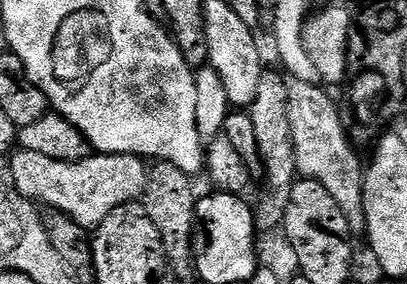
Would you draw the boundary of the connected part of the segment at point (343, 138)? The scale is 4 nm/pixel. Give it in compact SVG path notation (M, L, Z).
M293 79L292 85L286 88L286 111L288 113L289 132L292 135L292 150L296 159L296 171L305 180L317 180L326 186L326 191L338 202L338 210L346 214L346 222L353 233L364 232L364 168L362 160L356 157L357 149L354 147L346 124L340 121L340 112L336 104L323 92L323 87L308 84L304 80Z

